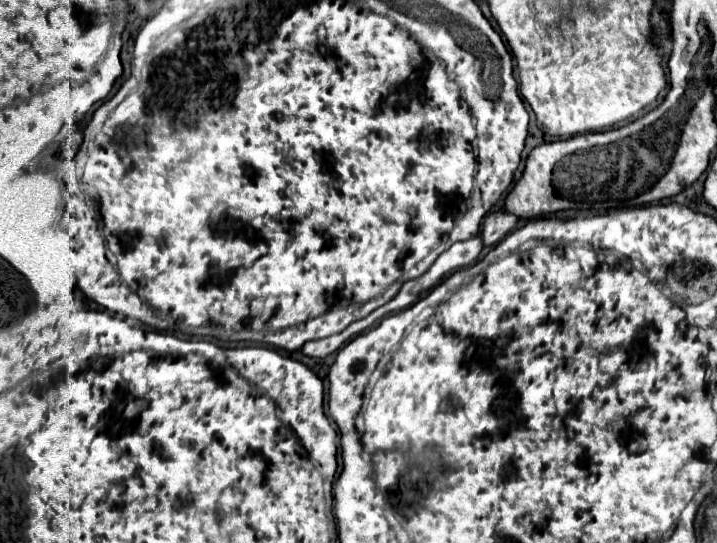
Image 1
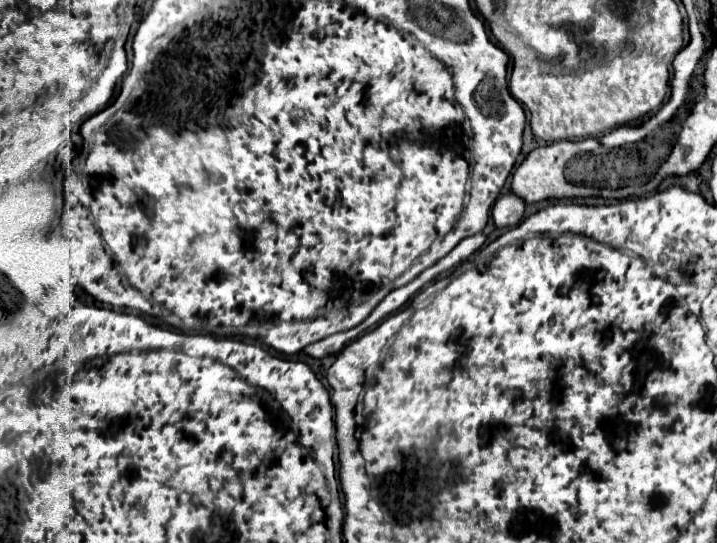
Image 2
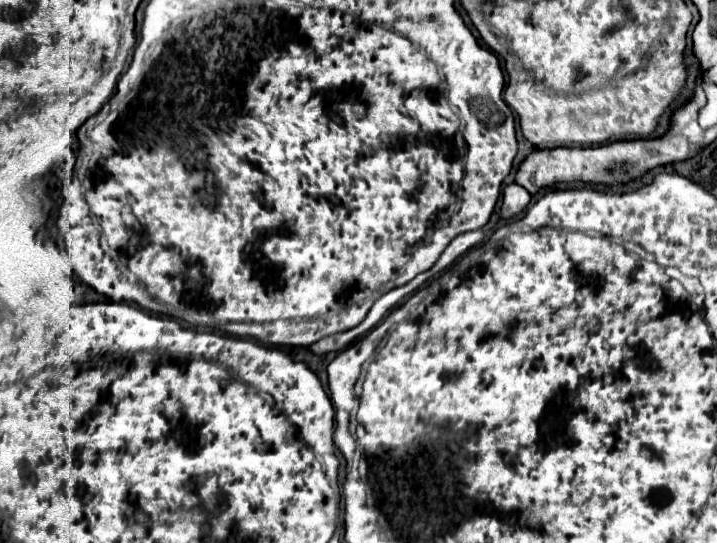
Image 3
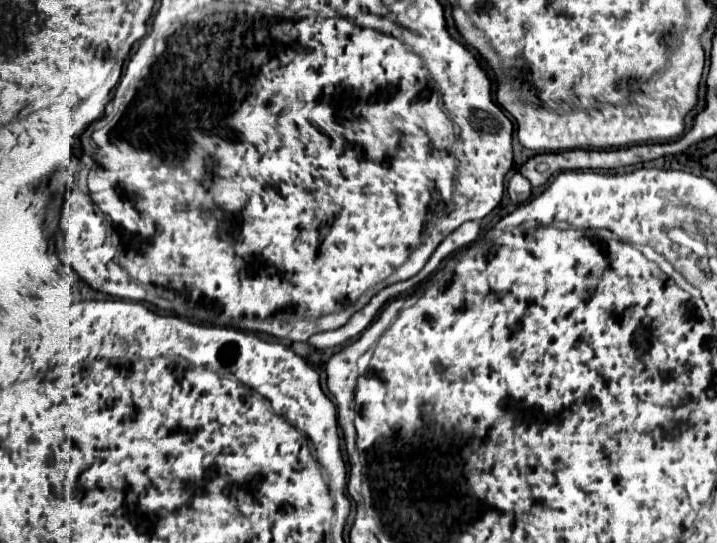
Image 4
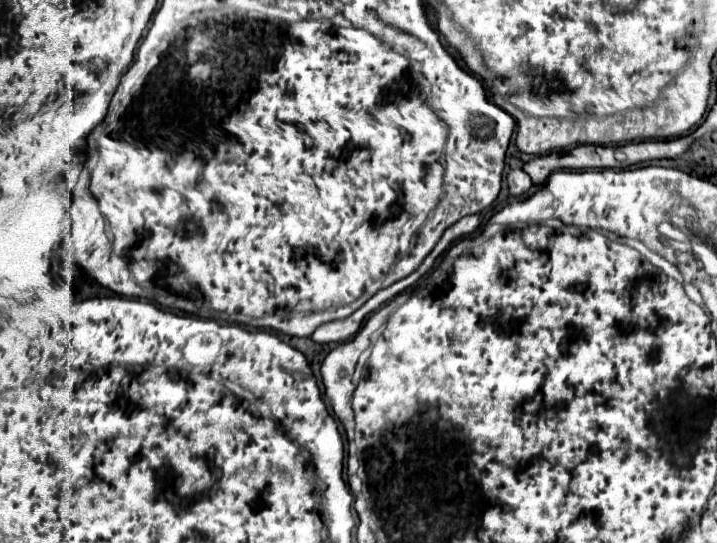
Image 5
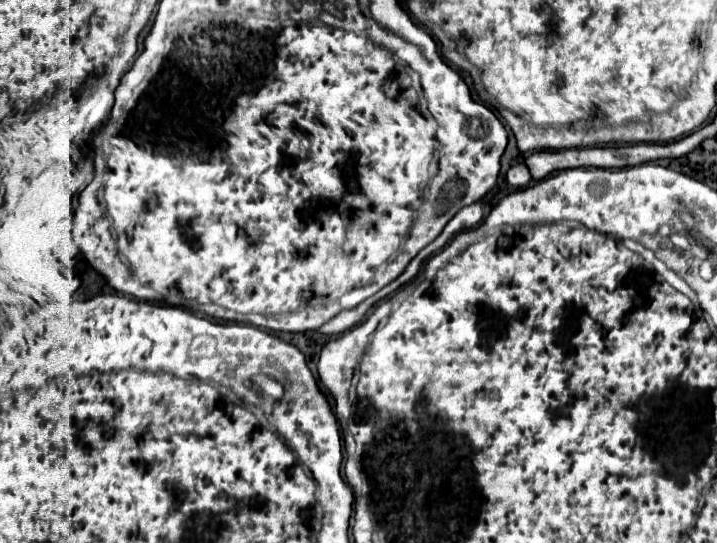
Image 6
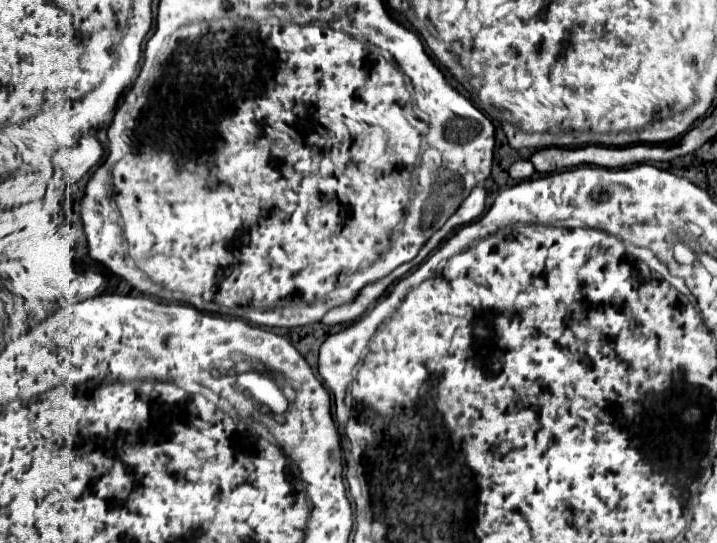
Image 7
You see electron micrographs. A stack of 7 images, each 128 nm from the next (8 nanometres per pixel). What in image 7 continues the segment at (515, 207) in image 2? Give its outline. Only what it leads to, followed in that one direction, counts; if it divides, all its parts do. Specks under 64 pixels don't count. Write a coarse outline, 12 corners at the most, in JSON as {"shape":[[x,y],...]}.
{"shape":[[516,160],[508,174],[514,180],[526,180],[534,174],[530,160]]}

